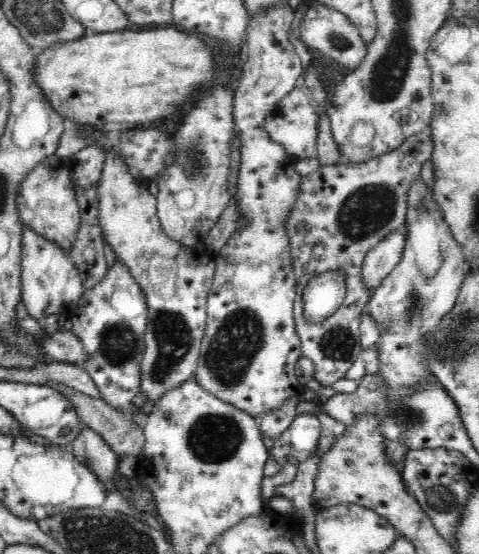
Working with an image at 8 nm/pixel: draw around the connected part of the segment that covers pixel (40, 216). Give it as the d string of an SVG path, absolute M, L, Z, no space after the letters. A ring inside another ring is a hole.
M52 154L21 181L17 191L19 217L24 225L64 249L65 253L70 253L75 245L80 223L80 209L70 173L71 170L63 165L61 158Z

